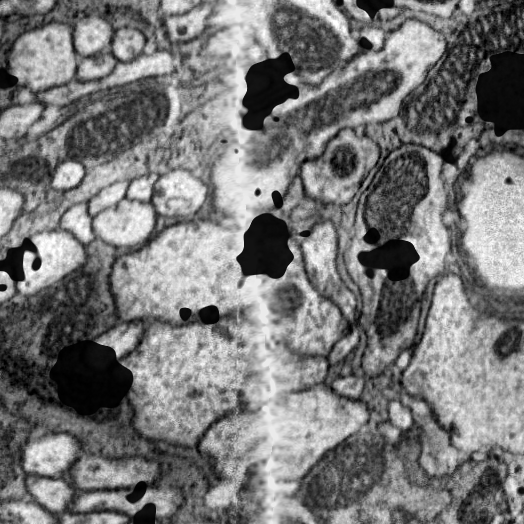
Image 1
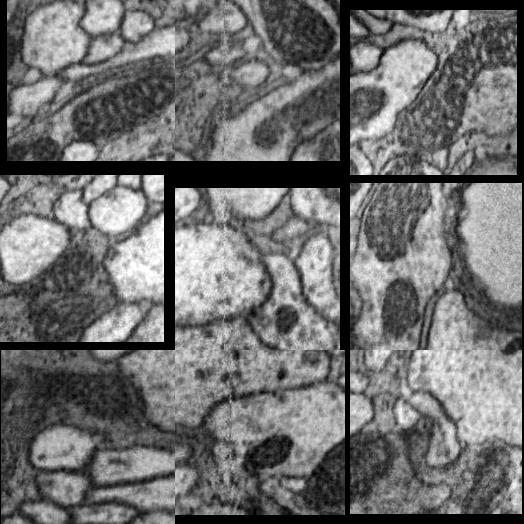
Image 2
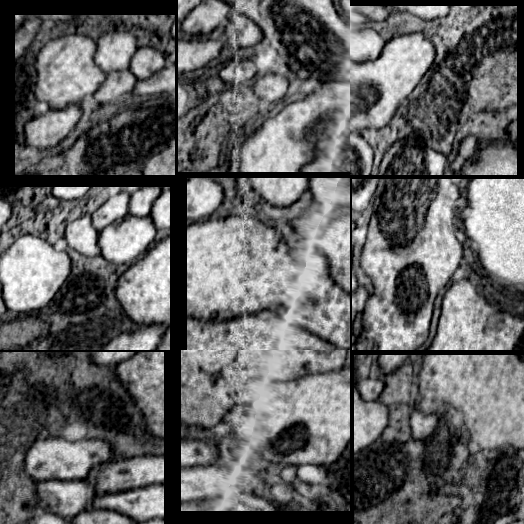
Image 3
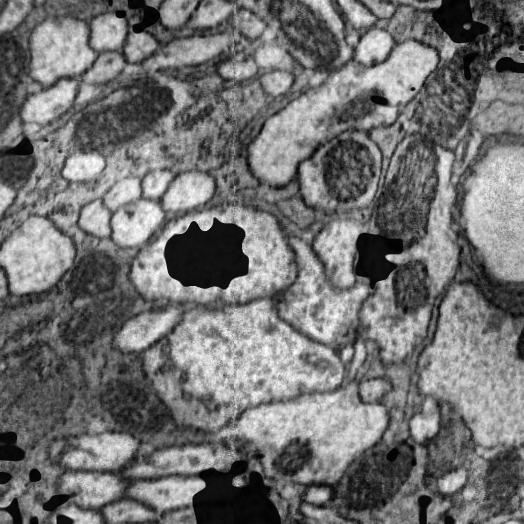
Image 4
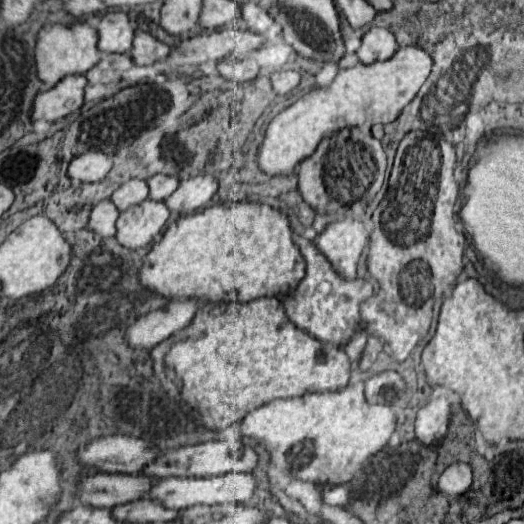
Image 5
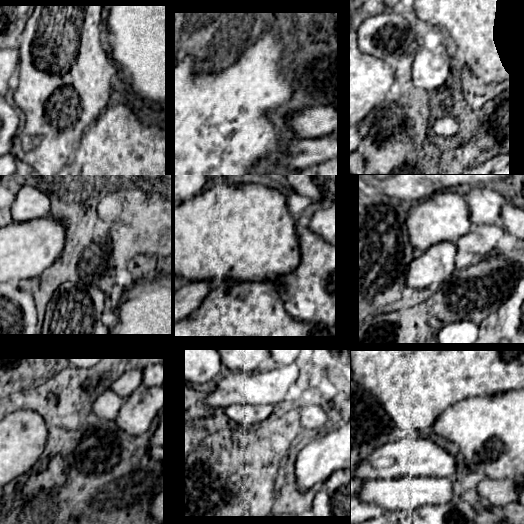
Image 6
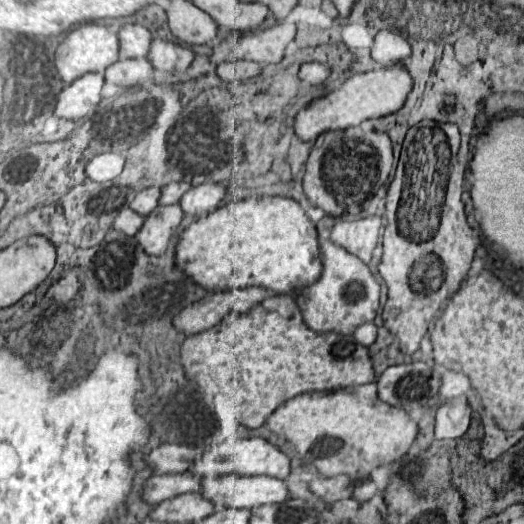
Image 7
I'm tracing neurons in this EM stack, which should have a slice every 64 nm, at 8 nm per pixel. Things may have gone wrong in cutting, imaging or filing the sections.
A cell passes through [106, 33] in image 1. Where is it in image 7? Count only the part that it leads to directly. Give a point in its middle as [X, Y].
[135, 41]

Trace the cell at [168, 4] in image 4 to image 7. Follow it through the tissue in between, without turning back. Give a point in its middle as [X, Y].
[186, 21]

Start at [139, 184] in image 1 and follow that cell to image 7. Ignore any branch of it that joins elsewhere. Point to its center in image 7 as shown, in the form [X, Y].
[171, 194]

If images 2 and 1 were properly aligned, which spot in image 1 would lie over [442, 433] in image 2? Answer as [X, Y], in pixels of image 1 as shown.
[443, 436]

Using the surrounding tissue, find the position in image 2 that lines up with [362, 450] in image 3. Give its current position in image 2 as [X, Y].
[354, 442]

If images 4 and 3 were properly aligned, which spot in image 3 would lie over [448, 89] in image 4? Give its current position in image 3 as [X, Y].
[442, 88]

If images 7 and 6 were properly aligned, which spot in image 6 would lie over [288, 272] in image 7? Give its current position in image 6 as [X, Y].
[273, 259]

